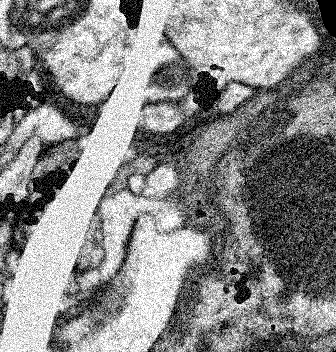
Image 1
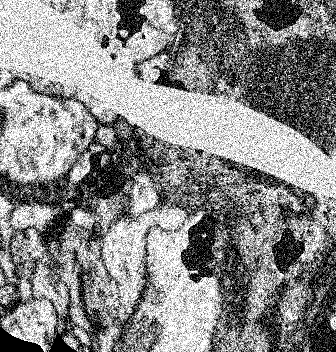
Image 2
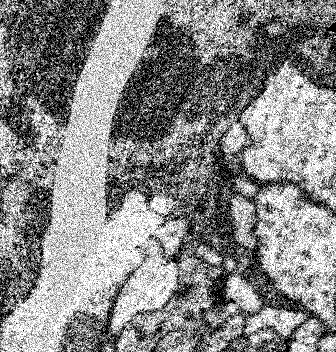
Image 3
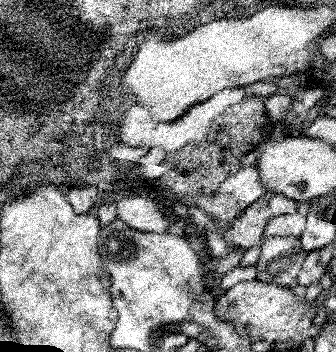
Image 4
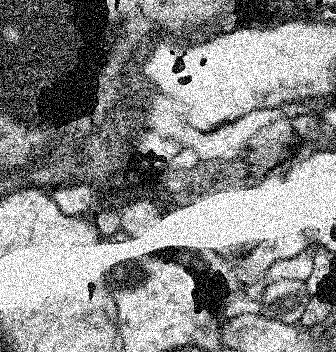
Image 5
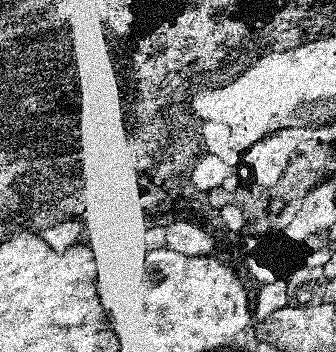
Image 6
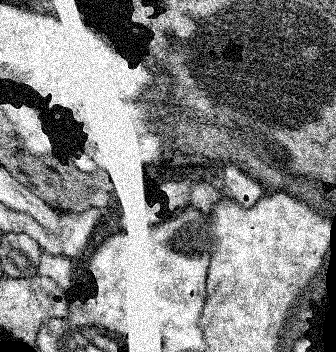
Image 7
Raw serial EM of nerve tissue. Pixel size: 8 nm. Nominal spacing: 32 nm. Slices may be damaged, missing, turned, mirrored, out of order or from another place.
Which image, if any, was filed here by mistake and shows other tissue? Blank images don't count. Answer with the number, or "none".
none

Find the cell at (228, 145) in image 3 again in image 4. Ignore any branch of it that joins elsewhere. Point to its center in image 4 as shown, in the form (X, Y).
(80, 200)

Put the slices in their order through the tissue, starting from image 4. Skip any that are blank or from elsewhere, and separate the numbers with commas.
4, 5, 7, 1, 6, 2, 3

